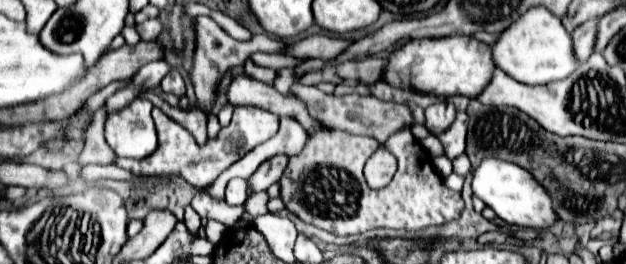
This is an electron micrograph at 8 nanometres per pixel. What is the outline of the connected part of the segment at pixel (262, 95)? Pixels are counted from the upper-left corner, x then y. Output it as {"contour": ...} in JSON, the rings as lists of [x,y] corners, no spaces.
{"contour":[[[236,76],[232,80],[228,100],[232,106],[258,106],[278,116],[290,116],[298,120],[306,132],[322,128],[322,124],[308,114],[306,104],[296,94],[280,94],[274,86],[266,86],[248,76]]]}

